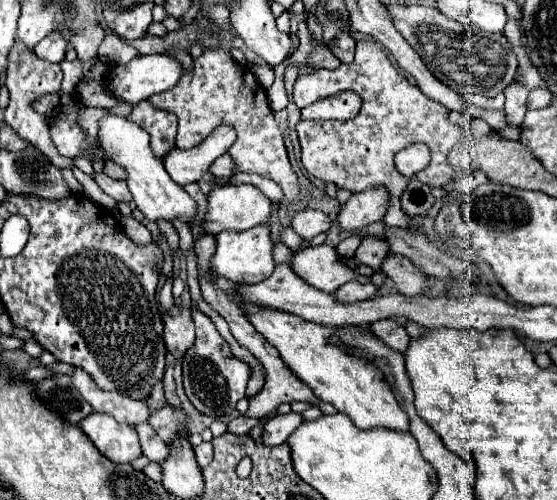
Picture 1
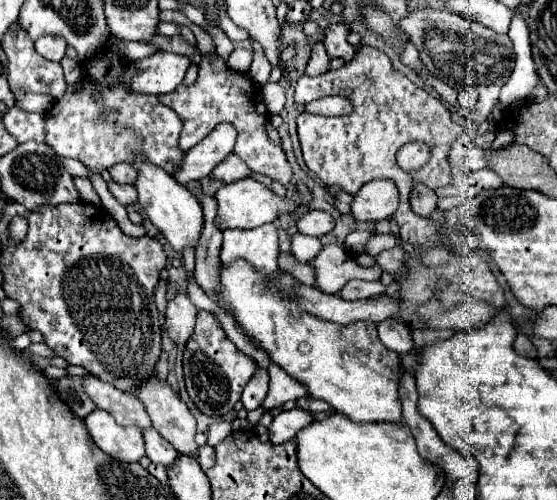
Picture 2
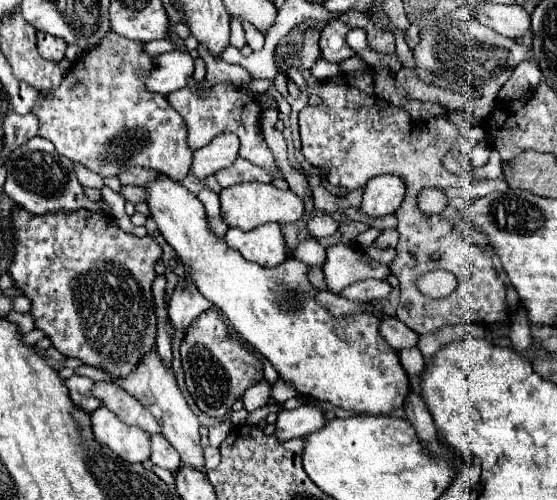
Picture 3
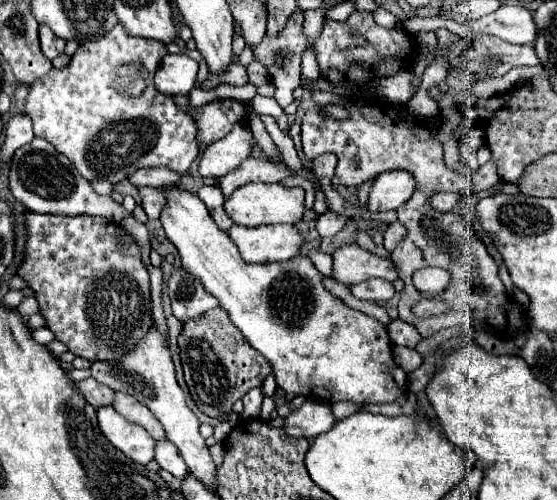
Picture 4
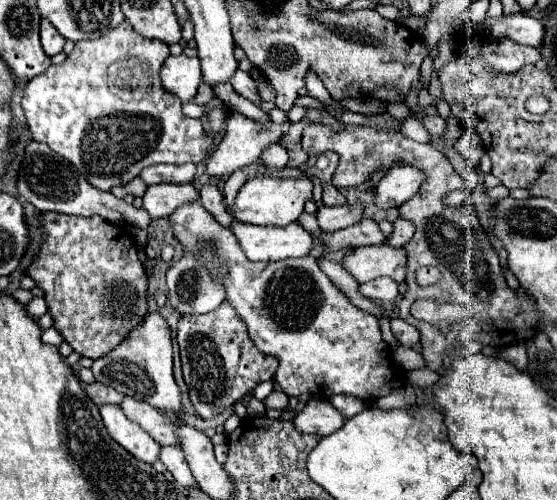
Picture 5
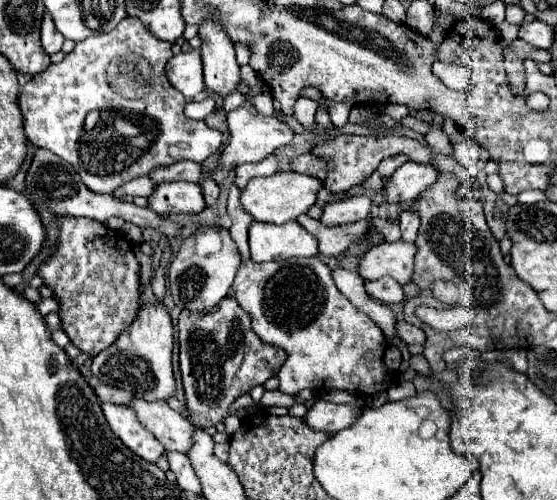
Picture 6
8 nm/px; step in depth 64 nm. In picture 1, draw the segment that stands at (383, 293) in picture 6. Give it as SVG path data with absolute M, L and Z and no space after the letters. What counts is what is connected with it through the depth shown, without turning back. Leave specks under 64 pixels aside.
M350 280L348 284L344 284L344 286L340 286L338 290L336 290L336 300L340 300L342 304L346 302L358 302L358 300L366 300L366 298L372 298L372 296L376 296L378 294L378 286L374 286L372 282L366 282L366 284L362 284L362 282L358 282L358 280Z

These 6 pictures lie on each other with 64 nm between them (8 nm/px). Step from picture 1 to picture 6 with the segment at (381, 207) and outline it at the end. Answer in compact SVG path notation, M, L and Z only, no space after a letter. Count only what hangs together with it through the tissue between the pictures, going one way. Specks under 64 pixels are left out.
M406 162L394 174L390 184L384 188L384 198L388 202L404 202L418 198L428 186L432 186L438 178L438 168L432 164L416 164Z

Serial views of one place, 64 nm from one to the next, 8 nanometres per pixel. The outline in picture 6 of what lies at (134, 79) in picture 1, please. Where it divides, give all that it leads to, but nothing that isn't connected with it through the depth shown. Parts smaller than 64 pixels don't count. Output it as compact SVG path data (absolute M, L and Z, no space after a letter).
M188 50L176 54L166 68L170 84L182 92L188 100L196 98L204 90L204 76L202 76L202 56L200 50Z

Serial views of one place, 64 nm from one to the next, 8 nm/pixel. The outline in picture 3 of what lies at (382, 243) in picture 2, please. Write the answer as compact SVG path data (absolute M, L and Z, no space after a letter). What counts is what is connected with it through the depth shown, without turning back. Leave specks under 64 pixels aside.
M390 228L390 230L384 230L380 236L378 236L378 240L376 240L376 244L378 244L378 248L396 248L396 244L398 244L398 230L396 228Z

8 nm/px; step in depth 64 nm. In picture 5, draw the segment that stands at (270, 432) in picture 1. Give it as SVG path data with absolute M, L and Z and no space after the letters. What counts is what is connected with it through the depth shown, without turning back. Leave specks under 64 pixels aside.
M322 398L308 400L306 408L298 412L298 416L294 418L294 424L298 430L306 434L318 434L318 436L328 436L340 430L344 422L346 418L342 416L342 412Z

